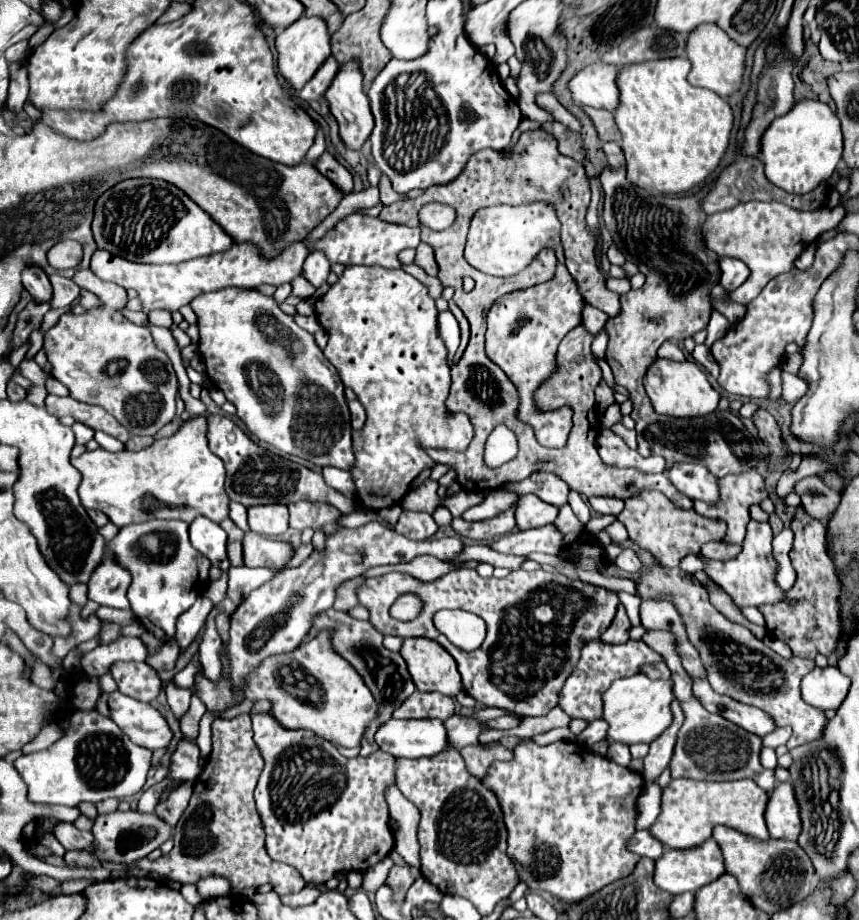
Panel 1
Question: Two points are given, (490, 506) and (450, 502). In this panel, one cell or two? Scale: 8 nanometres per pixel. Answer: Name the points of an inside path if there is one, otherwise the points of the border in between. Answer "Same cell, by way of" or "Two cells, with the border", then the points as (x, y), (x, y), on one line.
Two cells, with the border (462, 518), (463, 513), (467, 509), (471, 509), (471, 507), (479, 505), (479, 503), (481, 503), (481, 501), (485, 499), (486, 493)

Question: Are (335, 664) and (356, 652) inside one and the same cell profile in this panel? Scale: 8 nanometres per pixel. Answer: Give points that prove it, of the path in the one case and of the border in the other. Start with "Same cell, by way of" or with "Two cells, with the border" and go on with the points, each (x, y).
Two cells, with the border (306, 640), (315, 637), (320, 630), (332, 629), (335, 651), (353, 665), (355, 671), (363, 678), (369, 691)

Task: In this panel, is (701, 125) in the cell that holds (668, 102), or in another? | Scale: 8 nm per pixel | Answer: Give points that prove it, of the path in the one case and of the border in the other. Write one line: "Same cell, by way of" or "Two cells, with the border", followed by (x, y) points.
Same cell, by way of (678, 121)

